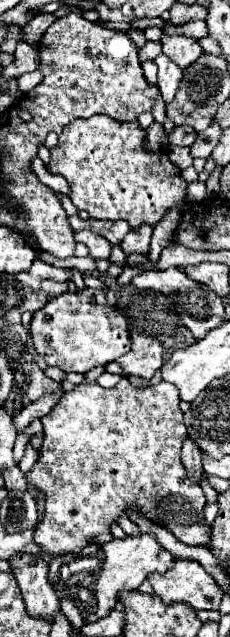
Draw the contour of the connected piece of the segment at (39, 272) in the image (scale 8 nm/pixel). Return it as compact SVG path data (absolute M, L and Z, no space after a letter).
M36 259L29 270L16 275L16 279L20 279L20 283L24 283L32 289L40 289L42 281L52 277L59 277L60 282L68 281L68 269L58 269L58 267L44 263L42 259Z

